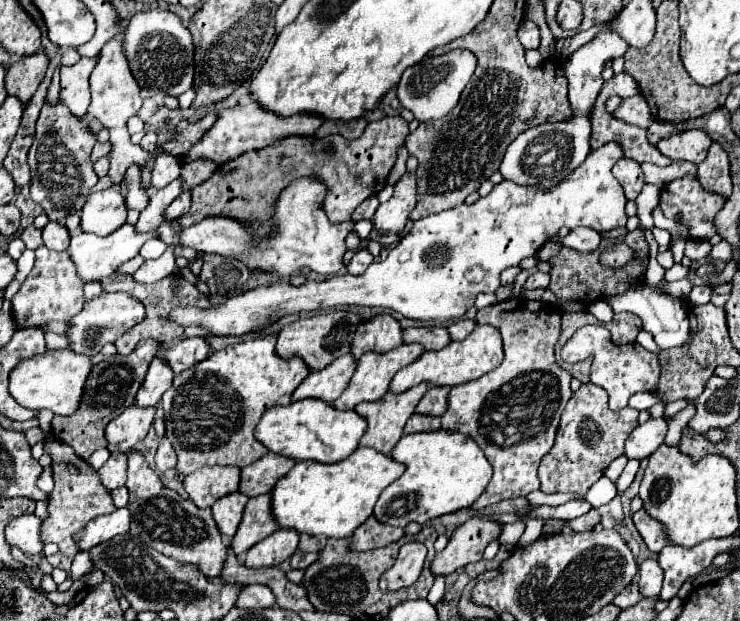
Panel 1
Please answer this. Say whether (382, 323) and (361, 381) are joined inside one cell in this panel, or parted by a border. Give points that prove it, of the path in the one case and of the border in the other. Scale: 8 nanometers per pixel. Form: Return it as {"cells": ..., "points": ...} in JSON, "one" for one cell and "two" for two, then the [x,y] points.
{"cells":"two","points":[[356,360],[359,360],[365,353],[388,353],[389,351],[397,349],[397,347],[400,347],[403,344]]}

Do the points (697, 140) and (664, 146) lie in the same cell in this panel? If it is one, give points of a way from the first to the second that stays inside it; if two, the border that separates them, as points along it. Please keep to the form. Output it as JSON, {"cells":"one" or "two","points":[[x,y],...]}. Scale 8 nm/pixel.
{"cells":"one","points":[[686,142]]}

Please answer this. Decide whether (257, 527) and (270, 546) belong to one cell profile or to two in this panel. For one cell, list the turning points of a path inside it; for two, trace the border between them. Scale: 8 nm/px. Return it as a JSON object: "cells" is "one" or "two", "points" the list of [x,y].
{"cells":"two","points":[[246,553],[251,547],[263,541],[265,537],[277,531],[278,528]]}

